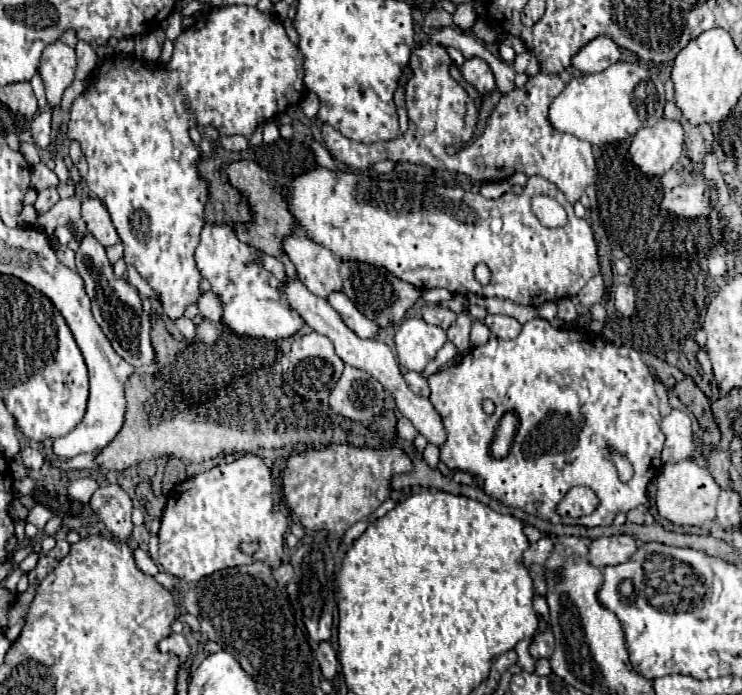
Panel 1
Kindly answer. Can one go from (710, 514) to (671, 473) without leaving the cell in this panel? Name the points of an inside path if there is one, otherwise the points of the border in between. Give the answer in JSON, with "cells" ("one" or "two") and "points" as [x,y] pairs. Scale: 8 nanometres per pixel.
{"cells":"one","points":[[707,513]]}

